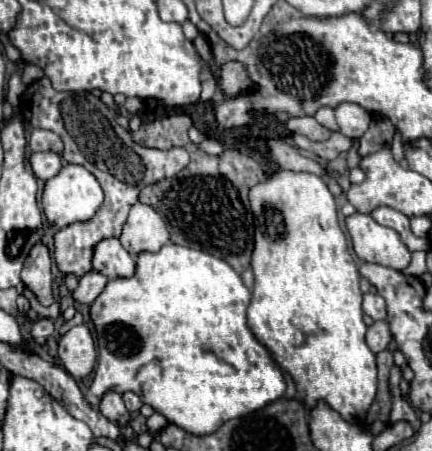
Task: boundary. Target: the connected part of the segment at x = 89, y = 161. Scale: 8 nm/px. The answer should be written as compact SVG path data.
M48 78L36 80L26 88L20 98L20 110L30 128L56 132L64 142L62 158L72 164L82 164L86 170L90 170L104 190L106 198L102 210L98 210L90 222L76 222L54 234L54 260L58 270L62 274L74 274L76 278L82 278L92 270L96 244L104 238L118 238L122 234L130 206L138 202L140 190L164 178L174 178L188 166L190 154L184 148L152 150L136 144L130 138L130 132L116 124L112 110L108 110L100 98L92 96L90 92L56 92Z

